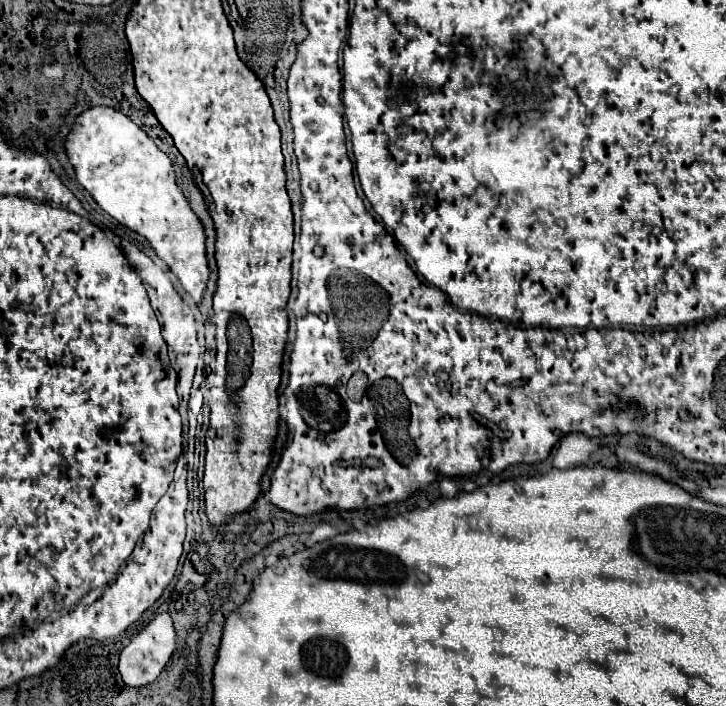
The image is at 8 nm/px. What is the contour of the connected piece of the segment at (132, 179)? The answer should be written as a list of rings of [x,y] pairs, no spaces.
[[[91,107],[77,117],[77,125],[67,137],[67,155],[77,171],[77,181],[93,195],[99,207],[121,225],[143,235],[157,257],[177,275],[193,301],[201,303],[211,273],[205,251],[205,229],[191,205],[187,205],[167,153],[121,111]]]

